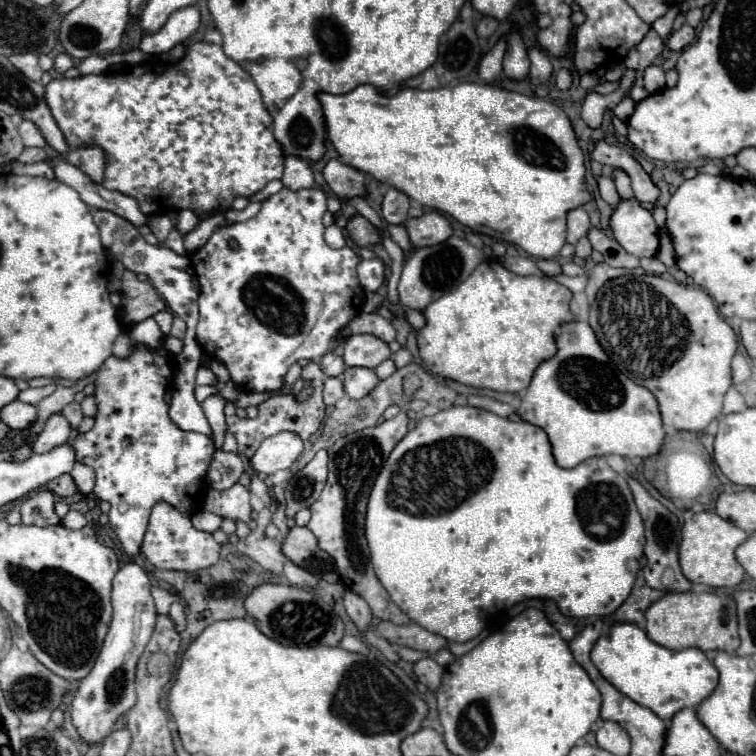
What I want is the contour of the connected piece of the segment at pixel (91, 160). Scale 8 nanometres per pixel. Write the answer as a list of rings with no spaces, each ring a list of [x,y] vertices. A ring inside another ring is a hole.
[[[81,147],[81,149],[71,149],[69,155],[65,157],[67,163],[79,167],[83,173],[87,173],[95,183],[103,181],[103,171],[105,171],[105,157],[99,147]]]

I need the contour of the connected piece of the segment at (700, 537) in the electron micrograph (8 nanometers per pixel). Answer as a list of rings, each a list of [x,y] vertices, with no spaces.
[[[701,511],[699,517],[685,521],[681,527],[681,543],[679,543],[679,563],[683,575],[691,583],[701,583],[709,587],[735,587],[741,583],[745,571],[735,559],[735,547],[747,539],[747,533],[729,521],[721,519],[713,511]]]

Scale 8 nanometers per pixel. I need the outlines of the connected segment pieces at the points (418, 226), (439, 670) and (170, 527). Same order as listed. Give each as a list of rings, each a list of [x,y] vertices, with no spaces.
[[[429,211],[429,213],[423,213],[421,217],[407,219],[403,225],[409,233],[413,249],[437,245],[439,241],[445,241],[453,233],[447,217],[437,211]]]
[[[431,657],[421,659],[413,665],[413,675],[417,677],[417,681],[421,681],[423,685],[427,685],[431,691],[437,691],[439,683],[441,683],[441,675],[443,675],[443,667],[437,665]]]
[[[159,501],[151,509],[149,527],[141,545],[141,553],[147,557],[147,561],[157,569],[175,569],[175,571],[199,571],[205,567],[215,565],[219,559],[219,543],[205,535],[203,531],[197,531],[189,517],[181,515],[173,505]]]

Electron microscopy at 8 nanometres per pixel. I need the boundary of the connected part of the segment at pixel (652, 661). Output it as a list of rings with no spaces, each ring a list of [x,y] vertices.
[[[613,623],[593,645],[591,661],[599,669],[599,673],[603,673],[603,677],[611,685],[615,685],[623,695],[627,695],[635,703],[651,709],[661,719],[671,719],[683,707],[699,705],[715,689],[717,679],[719,679],[715,665],[705,657],[705,653],[701,649],[691,647],[691,649],[683,649],[683,651],[673,651],[673,649],[661,647],[655,641],[651,641],[647,637],[647,633],[635,623]]]

